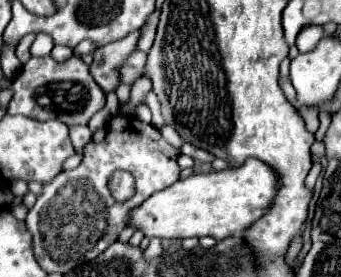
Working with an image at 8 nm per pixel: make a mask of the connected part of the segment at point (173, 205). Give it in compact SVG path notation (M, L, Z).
M247 159L241 167L225 169L225 171L211 171L207 175L191 175L187 179L179 179L177 183L169 185L163 191L153 193L145 203L135 207L129 213L129 225L137 231L143 231L147 239L159 237L159 239L185 239L185 237L205 237L211 235L217 241L231 237L235 233L245 231L251 223L255 223L265 209L269 207L273 193L277 189L277 177L275 171L271 171L269 165L257 159Z

